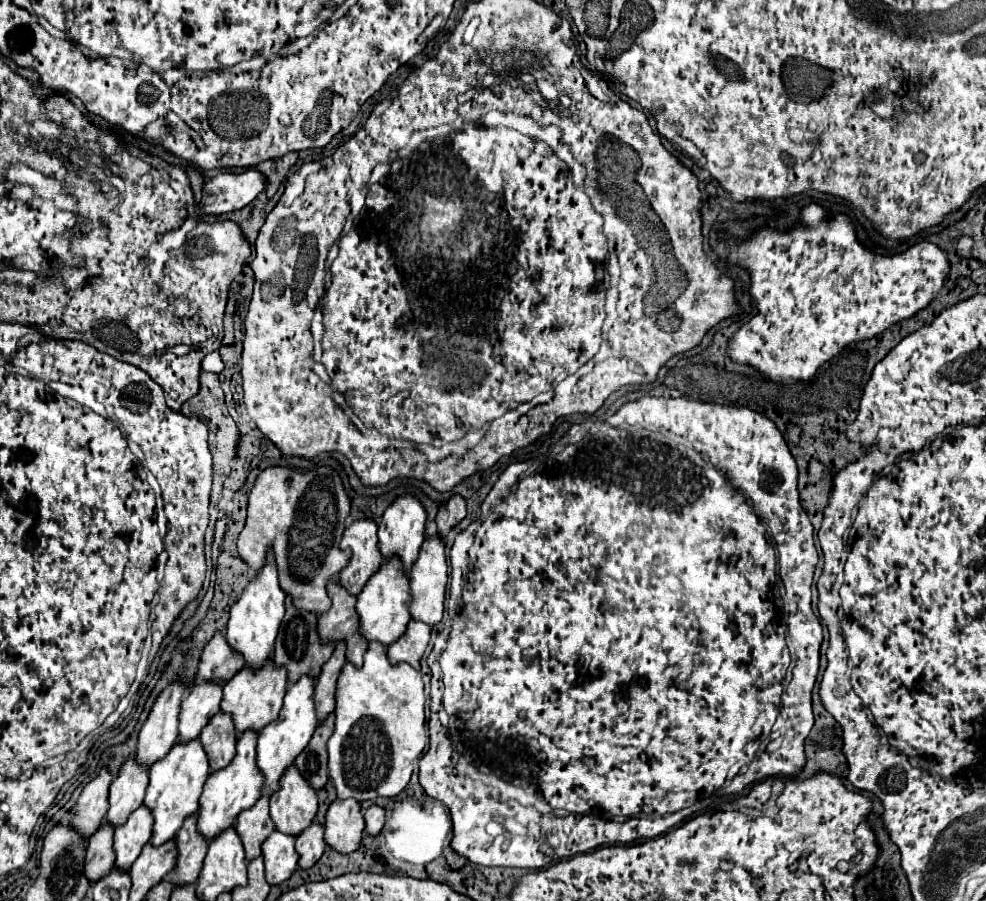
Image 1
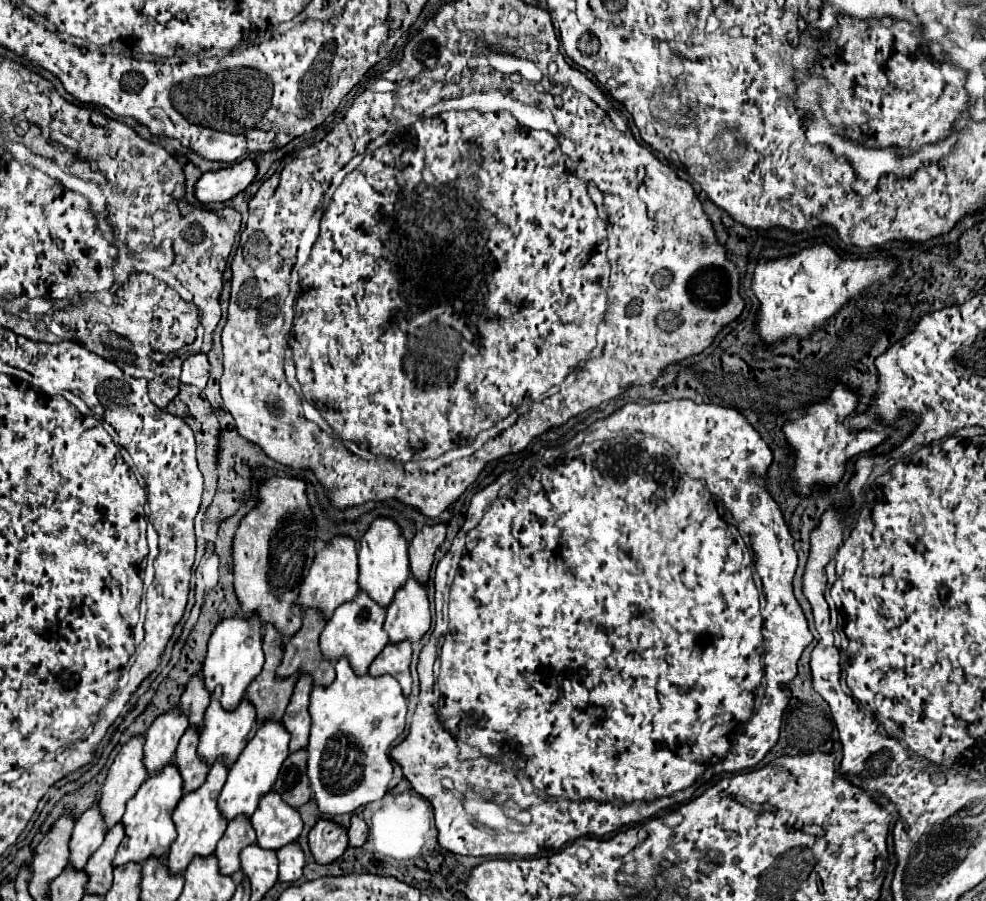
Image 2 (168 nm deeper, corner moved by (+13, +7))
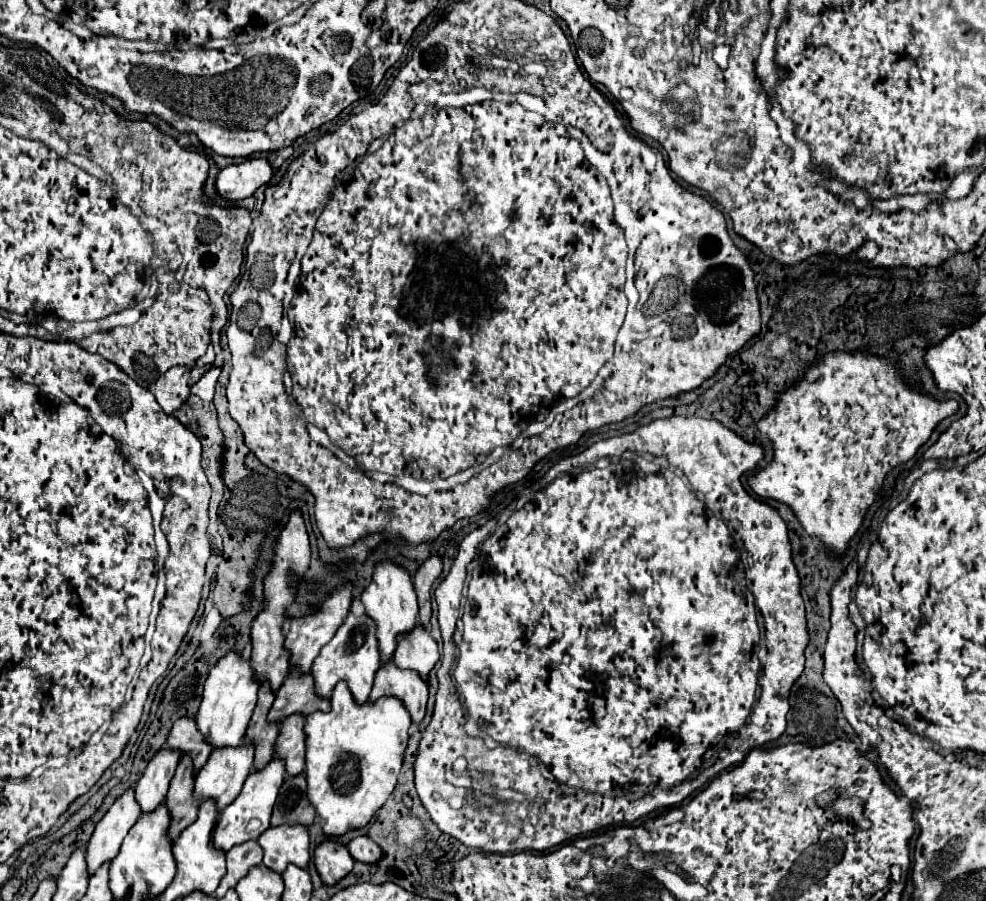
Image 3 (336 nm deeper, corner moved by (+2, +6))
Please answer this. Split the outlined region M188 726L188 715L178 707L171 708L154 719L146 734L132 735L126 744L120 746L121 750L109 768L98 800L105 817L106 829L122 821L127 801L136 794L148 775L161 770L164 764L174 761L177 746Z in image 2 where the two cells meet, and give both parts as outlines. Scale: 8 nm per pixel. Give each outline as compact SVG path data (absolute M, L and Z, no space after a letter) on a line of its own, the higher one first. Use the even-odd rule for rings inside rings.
M178 707L171 708L154 719L144 734L144 764L148 775L174 761L177 746L188 726L188 715Z
M144 734L132 735L126 744L120 746L121 750L109 768L98 800L105 817L106 829L122 821L127 801L147 780L144 746Z

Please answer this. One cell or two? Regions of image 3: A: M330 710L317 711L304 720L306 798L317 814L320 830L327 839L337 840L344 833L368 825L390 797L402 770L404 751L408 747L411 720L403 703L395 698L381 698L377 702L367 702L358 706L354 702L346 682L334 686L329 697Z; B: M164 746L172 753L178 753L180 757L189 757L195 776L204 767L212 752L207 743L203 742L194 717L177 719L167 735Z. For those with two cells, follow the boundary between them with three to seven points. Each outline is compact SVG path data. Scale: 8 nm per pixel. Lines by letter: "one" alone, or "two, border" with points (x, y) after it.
A: one
B: one

